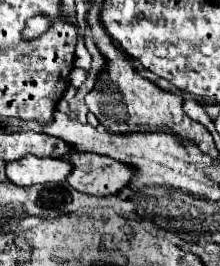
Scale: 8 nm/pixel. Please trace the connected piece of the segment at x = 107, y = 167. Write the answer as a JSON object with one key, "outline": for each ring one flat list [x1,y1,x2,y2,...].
{"outline":[[64,154,64,162,72,164,72,172,66,182,84,194,106,196,120,192,128,178,132,178,132,170,128,166,120,166,120,162,112,162,112,158,100,158,96,154]]}

